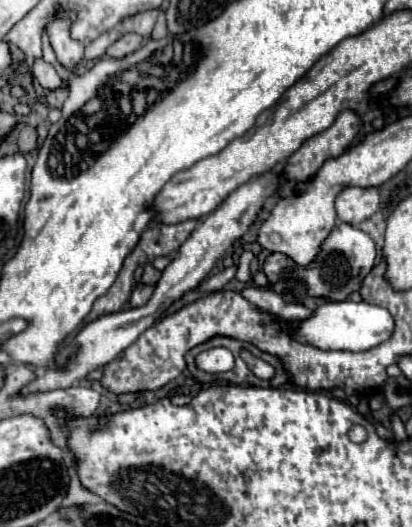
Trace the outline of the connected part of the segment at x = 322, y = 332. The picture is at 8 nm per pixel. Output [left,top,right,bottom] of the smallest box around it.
[292,299,394,351]

